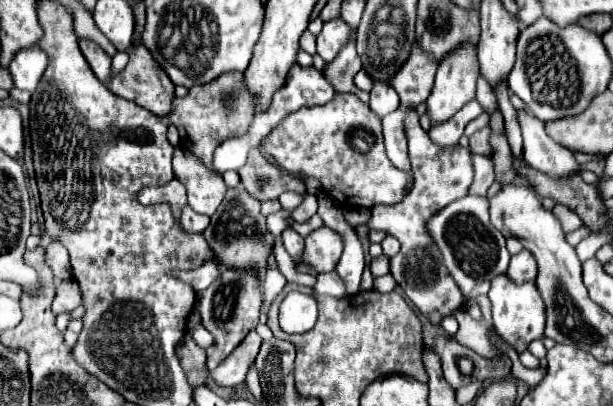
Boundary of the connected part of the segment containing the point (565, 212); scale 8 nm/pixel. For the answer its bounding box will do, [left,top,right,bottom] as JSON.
[552,203,584,233]

